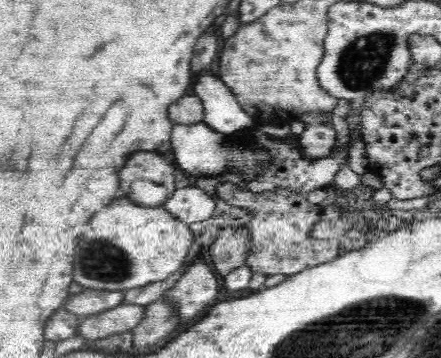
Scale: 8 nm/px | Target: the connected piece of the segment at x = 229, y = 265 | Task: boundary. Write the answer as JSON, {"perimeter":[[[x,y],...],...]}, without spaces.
{"perimeter":[[[247,225],[224,227],[209,248],[218,276],[223,278],[231,270],[244,266],[250,247],[251,236]]]}

